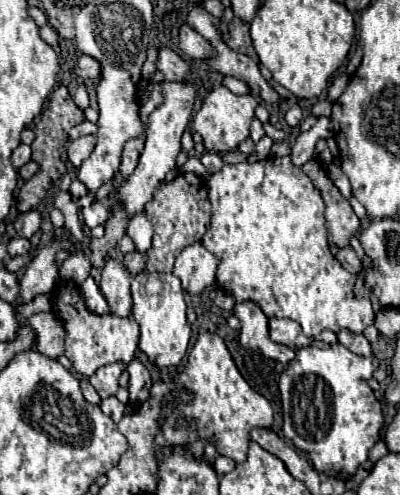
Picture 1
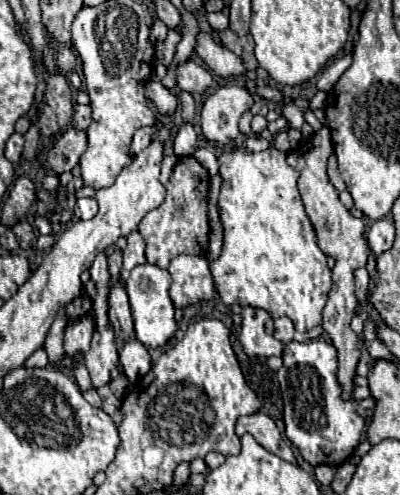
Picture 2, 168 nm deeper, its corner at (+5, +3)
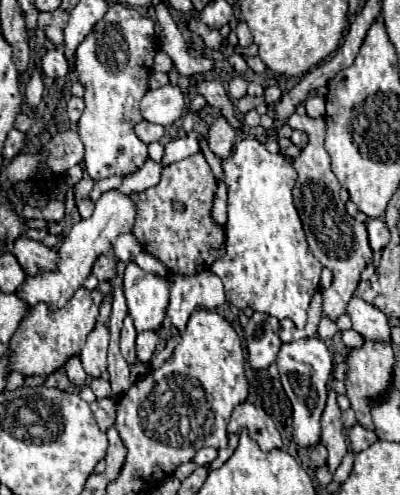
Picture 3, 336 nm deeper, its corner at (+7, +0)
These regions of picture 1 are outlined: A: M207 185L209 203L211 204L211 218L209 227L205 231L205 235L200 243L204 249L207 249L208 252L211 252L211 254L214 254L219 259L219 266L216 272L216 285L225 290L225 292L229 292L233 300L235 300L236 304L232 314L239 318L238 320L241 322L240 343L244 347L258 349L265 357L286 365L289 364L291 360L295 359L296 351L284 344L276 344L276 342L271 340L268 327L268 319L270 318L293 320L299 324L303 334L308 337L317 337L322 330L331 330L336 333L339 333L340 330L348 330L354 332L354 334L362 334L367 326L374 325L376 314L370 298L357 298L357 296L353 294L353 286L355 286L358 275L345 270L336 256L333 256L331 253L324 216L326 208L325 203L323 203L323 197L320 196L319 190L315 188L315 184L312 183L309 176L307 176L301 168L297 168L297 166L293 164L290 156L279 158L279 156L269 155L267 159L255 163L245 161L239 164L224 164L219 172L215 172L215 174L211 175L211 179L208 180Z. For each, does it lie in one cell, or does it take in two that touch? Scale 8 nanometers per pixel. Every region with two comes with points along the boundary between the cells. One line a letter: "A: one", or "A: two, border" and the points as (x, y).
A: two, border (236, 303), (251, 299), (268, 318)

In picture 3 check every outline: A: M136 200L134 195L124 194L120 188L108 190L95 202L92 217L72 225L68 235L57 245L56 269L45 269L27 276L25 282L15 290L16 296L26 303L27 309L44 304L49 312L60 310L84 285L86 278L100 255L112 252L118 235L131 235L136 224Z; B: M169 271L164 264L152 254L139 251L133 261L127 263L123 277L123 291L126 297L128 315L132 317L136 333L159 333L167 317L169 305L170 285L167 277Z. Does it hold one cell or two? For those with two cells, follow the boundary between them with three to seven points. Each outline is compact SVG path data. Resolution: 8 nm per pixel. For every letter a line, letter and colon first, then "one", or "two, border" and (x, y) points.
A: one
B: two, border (132, 262), (143, 269), (152, 270), (166, 277)

